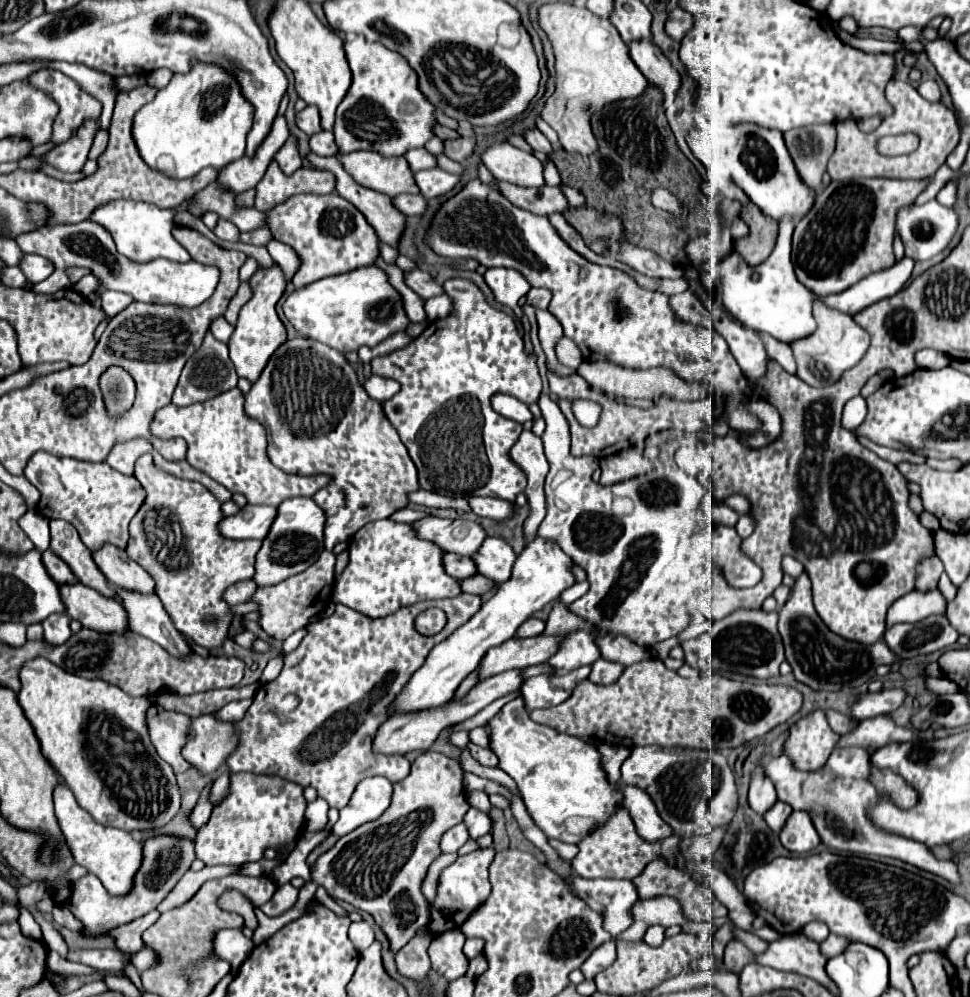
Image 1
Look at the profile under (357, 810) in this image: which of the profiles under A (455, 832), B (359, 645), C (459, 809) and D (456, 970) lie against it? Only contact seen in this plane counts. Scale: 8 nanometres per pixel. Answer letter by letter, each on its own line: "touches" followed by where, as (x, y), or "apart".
A: apart
B: touches (361, 781)
C: touches (375, 818)
D: apart

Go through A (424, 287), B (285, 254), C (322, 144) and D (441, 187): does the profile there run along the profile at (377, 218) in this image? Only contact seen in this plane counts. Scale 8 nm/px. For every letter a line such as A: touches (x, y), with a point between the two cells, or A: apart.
A: apart
B: apart
C: touches (324, 156)
D: apart

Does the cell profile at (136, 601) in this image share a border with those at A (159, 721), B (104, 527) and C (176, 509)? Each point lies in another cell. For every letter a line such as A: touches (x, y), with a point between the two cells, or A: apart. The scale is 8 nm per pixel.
A: apart
B: apart
C: touches (169, 614)

